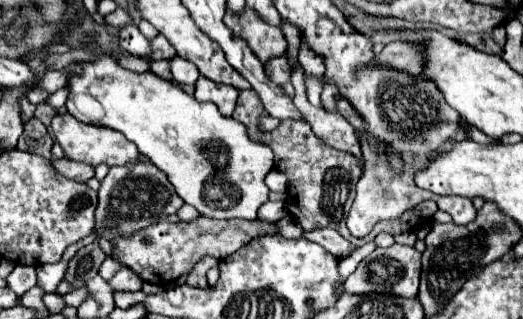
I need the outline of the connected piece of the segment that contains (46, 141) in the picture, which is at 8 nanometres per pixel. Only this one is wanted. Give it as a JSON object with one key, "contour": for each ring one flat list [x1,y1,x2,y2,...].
{"contour":[[31,118,25,124,25,130,23,130,21,138,19,138,17,148,25,150,25,152,41,154,43,158,51,158,51,146,53,146,53,138,49,136,47,128,37,118]]}

